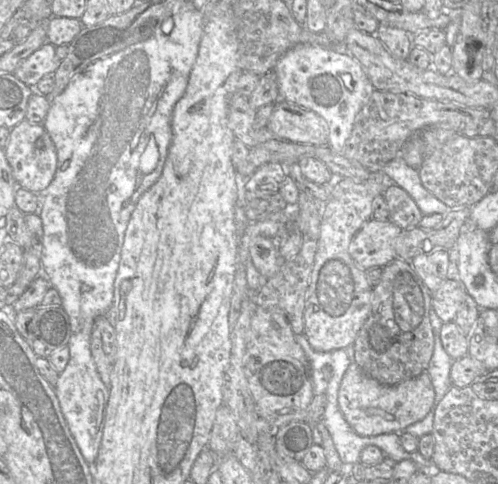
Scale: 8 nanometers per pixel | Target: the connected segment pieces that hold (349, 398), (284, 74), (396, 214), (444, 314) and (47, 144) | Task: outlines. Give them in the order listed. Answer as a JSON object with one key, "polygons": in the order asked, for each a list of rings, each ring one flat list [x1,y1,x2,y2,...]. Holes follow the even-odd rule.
{"polygons":[[[356,362,349,365,338,392,338,404,342,415,353,431,360,436,401,432,422,420,431,410,434,399,434,386,426,371,397,385,386,386,368,376]],[[300,44,282,55,273,70,278,79,280,99,320,115,329,128,328,147,333,152,342,154,358,113,375,89,362,65,349,53,338,53,331,47],[344,73,351,74,354,80,352,90,342,79]],[[389,183,383,196,388,207,389,220,402,230,419,225,423,214,404,189,394,183]],[[447,278,431,293,431,307,442,322,454,321,465,298,466,290,460,280]],[[26,119,17,124,10,131,8,145,4,151,18,187,38,194,50,185,57,169,57,151,42,124,31,123]]]}

